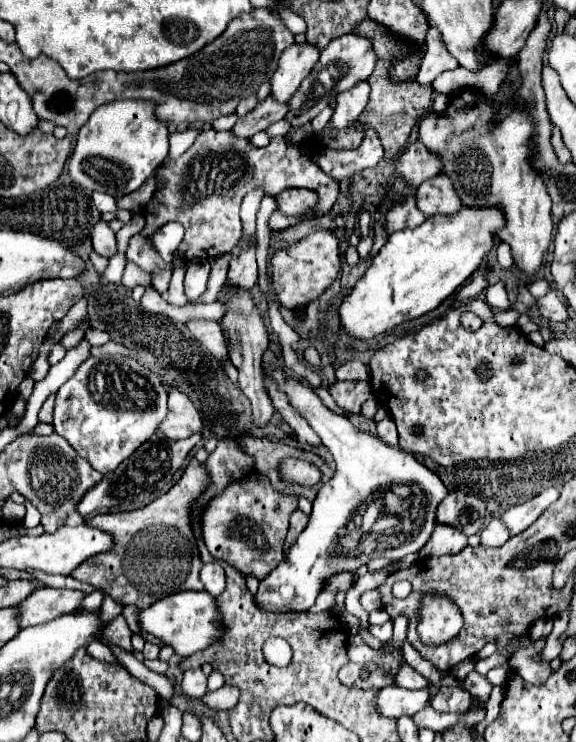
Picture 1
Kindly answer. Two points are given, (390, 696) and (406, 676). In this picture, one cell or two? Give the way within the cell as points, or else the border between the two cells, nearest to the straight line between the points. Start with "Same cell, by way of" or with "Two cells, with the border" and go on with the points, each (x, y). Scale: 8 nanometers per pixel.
Two cells, with the border (395, 684), (398, 685), (398, 687), (403, 687), (404, 689), (411, 690), (430, 688)

